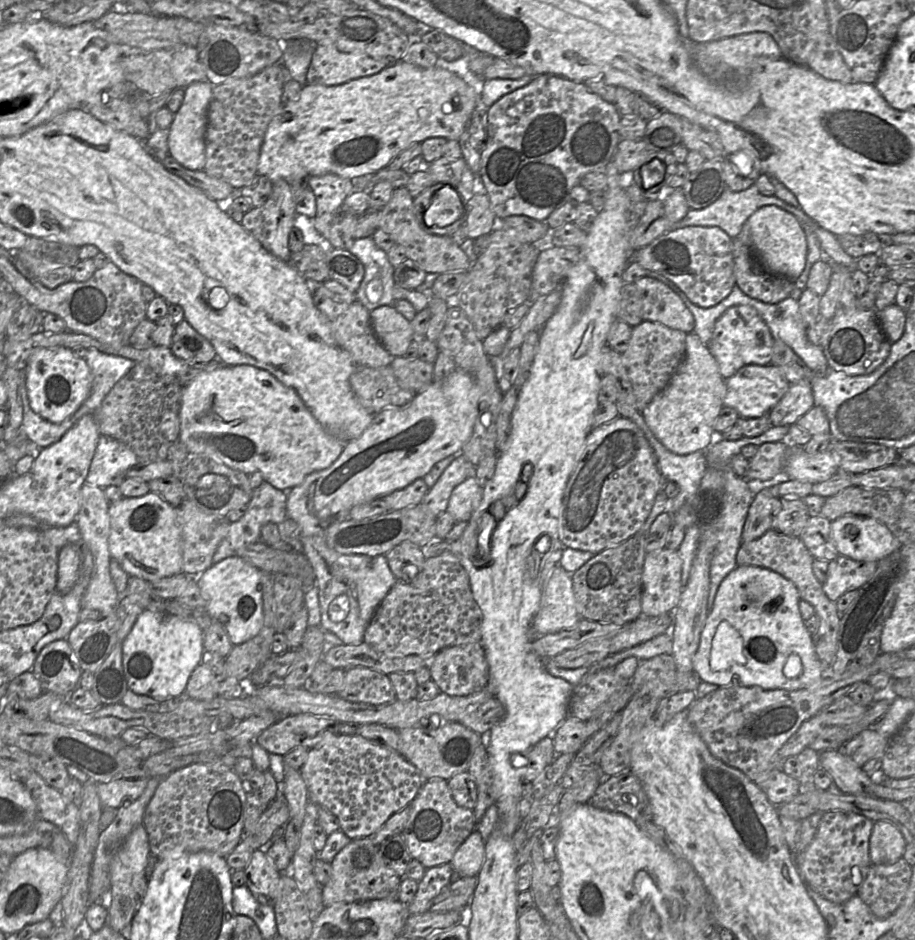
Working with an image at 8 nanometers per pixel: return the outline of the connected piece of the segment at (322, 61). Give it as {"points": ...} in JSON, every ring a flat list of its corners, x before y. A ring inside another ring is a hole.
{"points":[[318,44,307,71,306,82,326,86,339,85,356,78,374,75,389,65,391,64,375,60,363,53,343,52,332,44]]}

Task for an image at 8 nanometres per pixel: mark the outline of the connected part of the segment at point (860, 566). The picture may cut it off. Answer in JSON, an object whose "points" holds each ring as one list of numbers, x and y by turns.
{"points":[[839,555,829,561,823,591,830,600,837,601,846,591,863,586,875,572,877,564,878,561,859,561]]}

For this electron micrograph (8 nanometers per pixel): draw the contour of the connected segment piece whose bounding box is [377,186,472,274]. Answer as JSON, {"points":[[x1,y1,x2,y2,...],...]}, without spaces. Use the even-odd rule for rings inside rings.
{"points":[[405,186,394,189,389,202,379,210,377,229,384,230,395,243,404,247,407,258,413,260,426,273,468,271,472,261,449,235,431,234,419,225,413,211,413,199]]}

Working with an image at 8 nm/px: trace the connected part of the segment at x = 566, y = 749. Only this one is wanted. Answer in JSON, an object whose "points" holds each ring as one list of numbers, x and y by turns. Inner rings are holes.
{"points":[[567,717,556,731,553,740,556,755,575,754,590,738,585,721]]}

